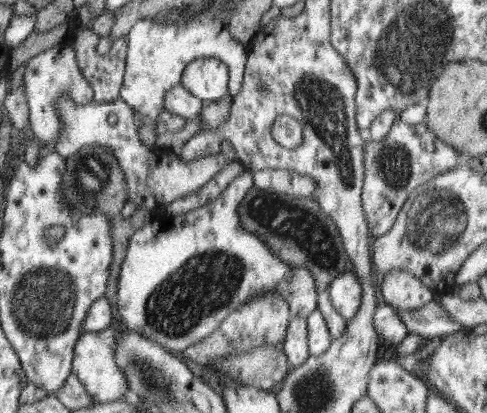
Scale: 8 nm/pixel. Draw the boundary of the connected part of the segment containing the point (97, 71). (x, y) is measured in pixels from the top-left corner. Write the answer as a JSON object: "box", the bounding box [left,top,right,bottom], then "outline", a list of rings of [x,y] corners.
{"box":[73,28,128,103],"outline":[[[89,28],[79,29],[73,39],[73,50],[77,52],[77,65],[96,92],[97,103],[109,103],[120,98],[120,90],[127,71],[128,44],[126,37],[113,42],[109,52],[97,54],[99,36]]]}

